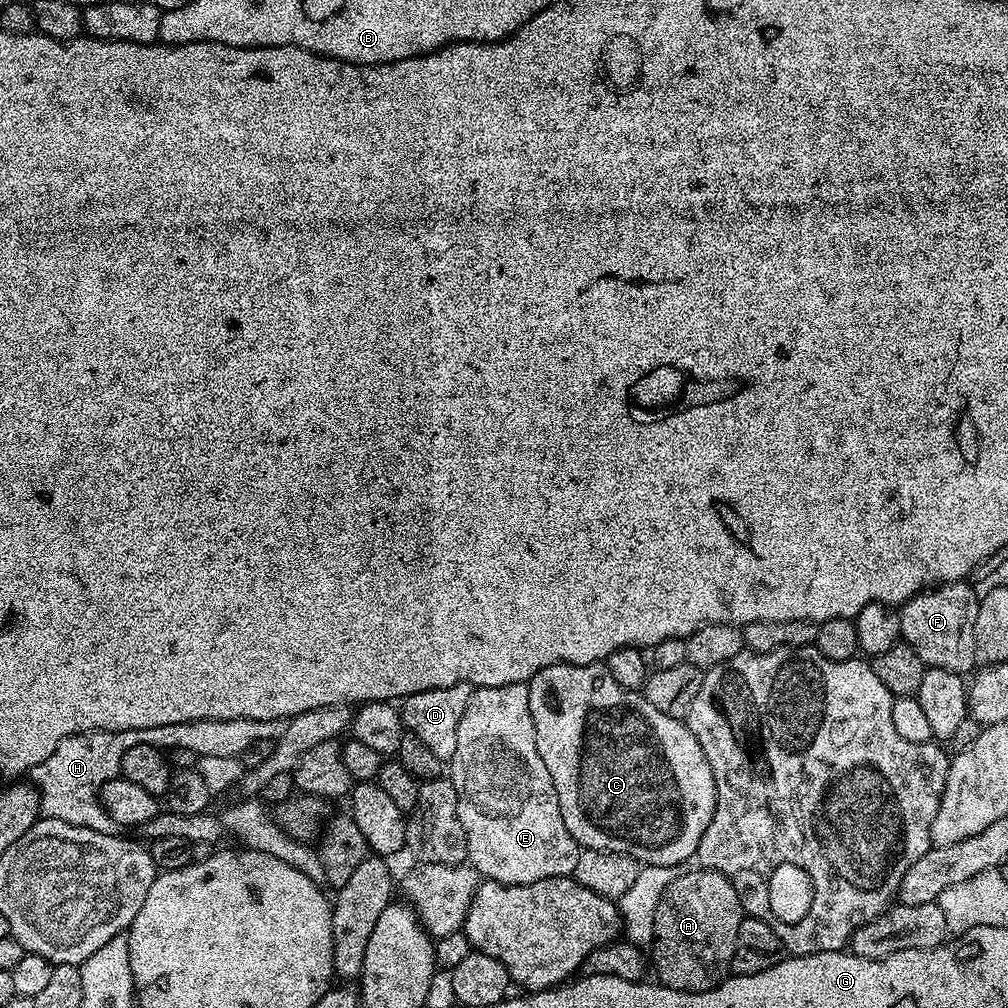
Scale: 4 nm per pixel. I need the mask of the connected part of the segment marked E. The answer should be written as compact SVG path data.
M527 683L507 684L493 688L476 688L470 702L466 706L466 714L462 714L462 722L458 722L458 747L450 761L450 779L458 794L458 818L462 822L462 830L466 830L466 846L471 867L480 873L481 877L496 880L500 884L529 884L555 876L572 876L578 866L580 845L566 830L566 822L562 822L562 810L558 810L558 794L554 794L554 781L546 771L542 758L538 758L538 742L534 738L534 718L530 718L530 694Z

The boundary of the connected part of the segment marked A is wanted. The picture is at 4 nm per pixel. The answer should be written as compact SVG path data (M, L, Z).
M690 870L666 887L654 910L653 940L650 964L656 967L655 979L666 988L683 992L705 992L717 988L729 975L734 958L734 942L738 942L738 926L746 918L744 904L732 883L720 872Z

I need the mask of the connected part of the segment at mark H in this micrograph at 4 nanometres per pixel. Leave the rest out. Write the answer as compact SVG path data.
M230 718L229 720L195 720L194 722L178 722L148 728L142 733L134 730L125 732L83 732L77 736L58 742L54 754L46 758L46 762L38 762L38 766L30 769L31 783L36 785L40 795L40 816L50 820L61 820L70 826L82 826L94 830L98 834L117 835L118 825L110 814L98 802L100 787L106 782L120 776L122 754L135 744L143 743L161 750L174 746L186 746L186 750L194 750L197 757L237 758L243 757L244 751L254 742L278 739L284 732L285 721L282 720L247 720L246 718Z

